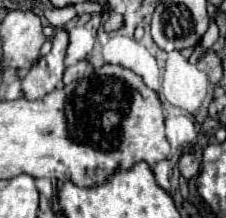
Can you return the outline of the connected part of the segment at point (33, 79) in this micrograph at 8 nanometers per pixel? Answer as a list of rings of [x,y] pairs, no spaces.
[[[58,29],[52,39],[52,49],[28,71],[22,79],[22,91],[26,99],[38,99],[46,93],[63,87],[64,57],[68,49],[68,31]]]

